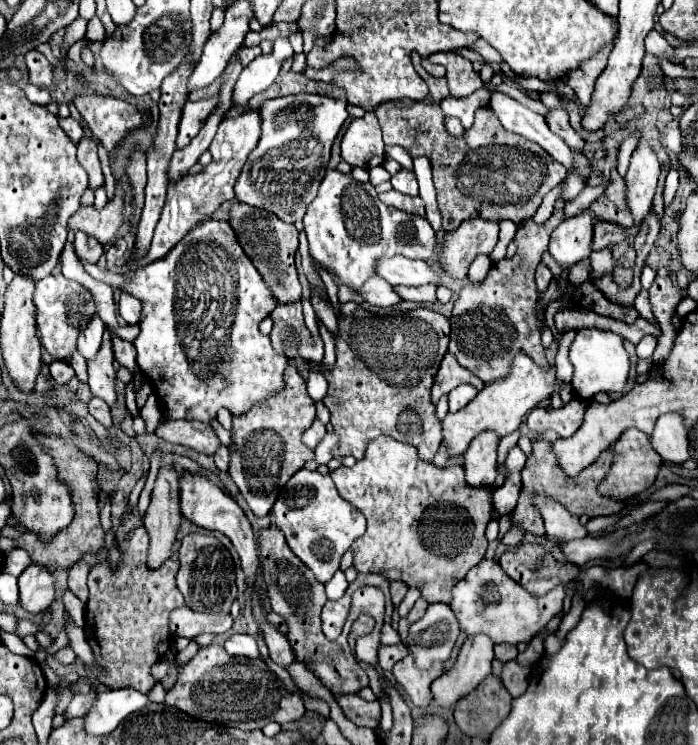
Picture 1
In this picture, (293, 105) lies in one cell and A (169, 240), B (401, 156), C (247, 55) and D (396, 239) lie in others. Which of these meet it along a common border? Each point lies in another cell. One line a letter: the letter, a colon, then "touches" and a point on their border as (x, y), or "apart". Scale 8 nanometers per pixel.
A: touches (260, 134)
B: apart
C: apart
D: touches (315, 194)

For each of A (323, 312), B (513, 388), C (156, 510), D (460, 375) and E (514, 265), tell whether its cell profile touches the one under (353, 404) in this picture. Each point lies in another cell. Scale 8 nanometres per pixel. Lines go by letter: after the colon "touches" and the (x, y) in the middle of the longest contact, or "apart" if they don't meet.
A: touches (337, 326)
B: touches (442, 431)
C: apart
D: touches (434, 379)
E: touches (449, 334)

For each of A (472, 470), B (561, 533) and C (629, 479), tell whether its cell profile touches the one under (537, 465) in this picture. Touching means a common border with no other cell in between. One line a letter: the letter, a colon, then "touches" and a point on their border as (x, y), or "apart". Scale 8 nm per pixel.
A: apart
B: touches (556, 500)
C: touches (603, 479)

